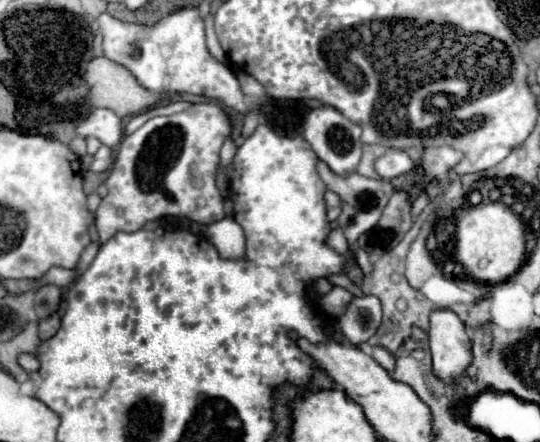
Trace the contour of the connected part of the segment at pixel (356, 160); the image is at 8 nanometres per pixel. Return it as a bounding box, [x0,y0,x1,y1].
[304,106,362,176]

